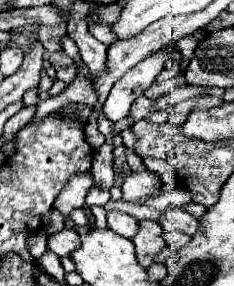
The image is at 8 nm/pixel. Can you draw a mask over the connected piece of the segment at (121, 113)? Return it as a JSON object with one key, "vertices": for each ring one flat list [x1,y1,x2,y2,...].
{"vertices":[[157,51,129,69,111,89,107,101,103,103,103,113,111,123,117,123,127,117,133,101,143,95,143,91,155,81,155,77,163,71,167,59,173,51]]}

